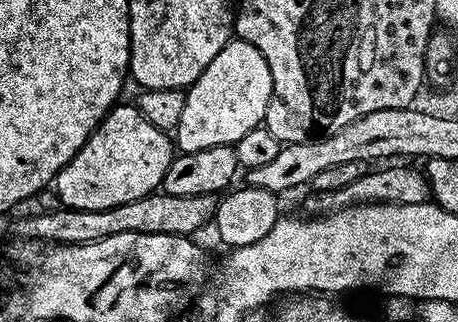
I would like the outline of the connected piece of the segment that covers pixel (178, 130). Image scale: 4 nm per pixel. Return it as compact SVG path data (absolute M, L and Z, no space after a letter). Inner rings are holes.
M232 39L227 42L217 55L201 71L201 75L186 90L185 107L181 110L181 119L173 130L173 141L179 153L201 151L205 147L218 145L234 146L248 131L260 128L265 122L265 111L269 107L269 99L273 91L273 75L269 75L269 63L265 63L265 55L253 47L253 43Z

